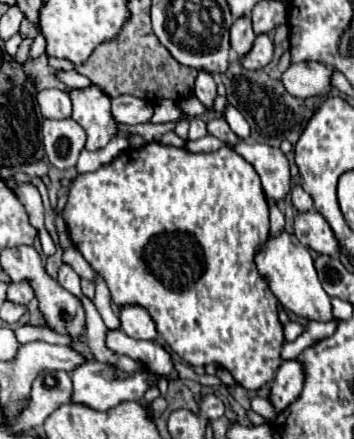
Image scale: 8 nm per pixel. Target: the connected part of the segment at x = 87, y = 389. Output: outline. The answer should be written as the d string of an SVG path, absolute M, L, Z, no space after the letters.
M86 361L82 363L76 371L72 371L72 383L74 383L74 389L72 389L72 403L78 403L78 405L86 405L94 411L106 411L106 409L112 409L114 405L122 403L122 401L138 401L144 397L144 391L150 387L150 385L156 385L156 375L152 371L144 371L144 373L134 373L134 375L126 375L128 379L104 379L104 373L102 369L108 367L108 365L102 365L98 361Z

